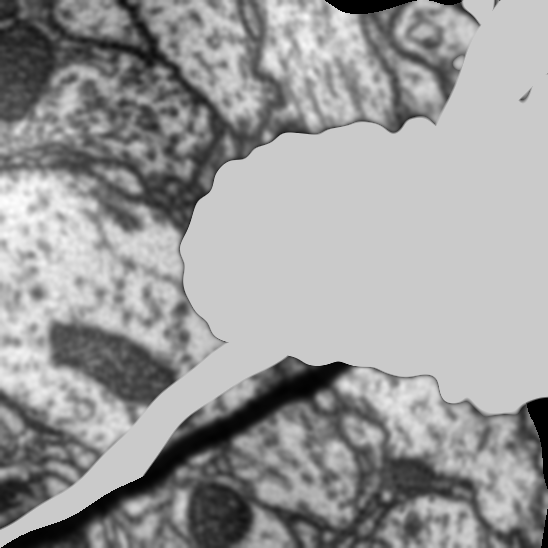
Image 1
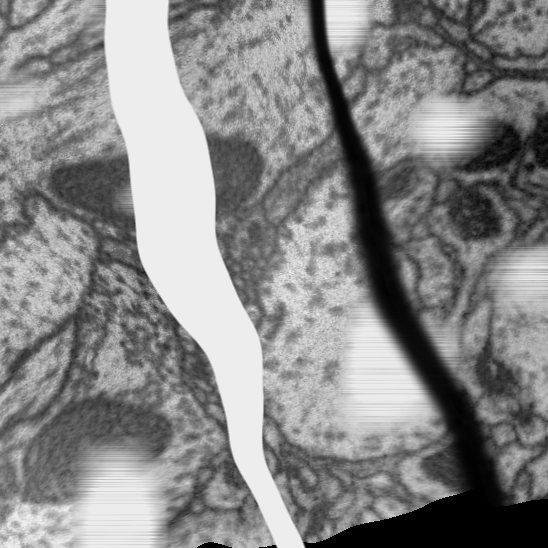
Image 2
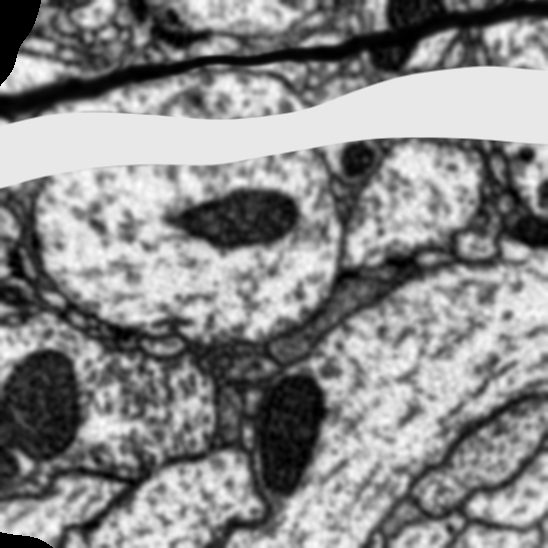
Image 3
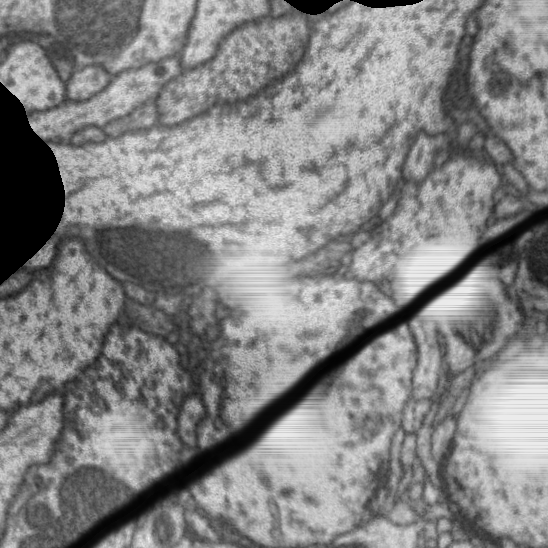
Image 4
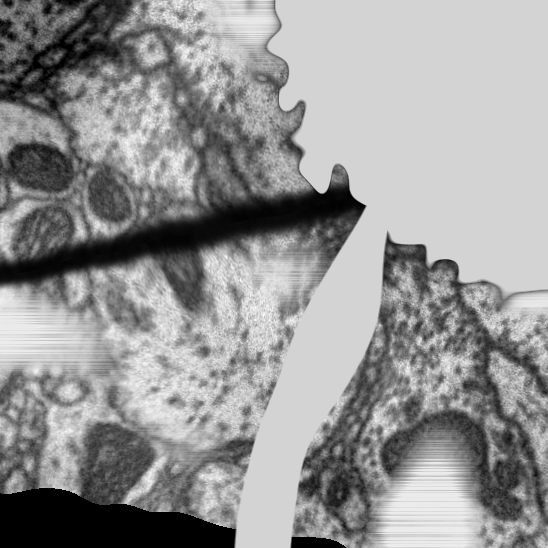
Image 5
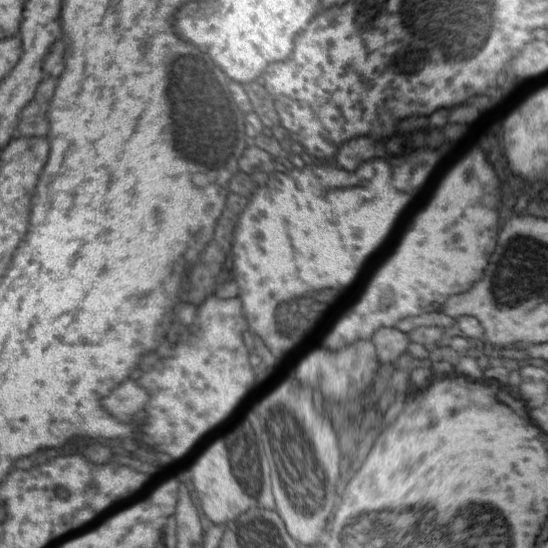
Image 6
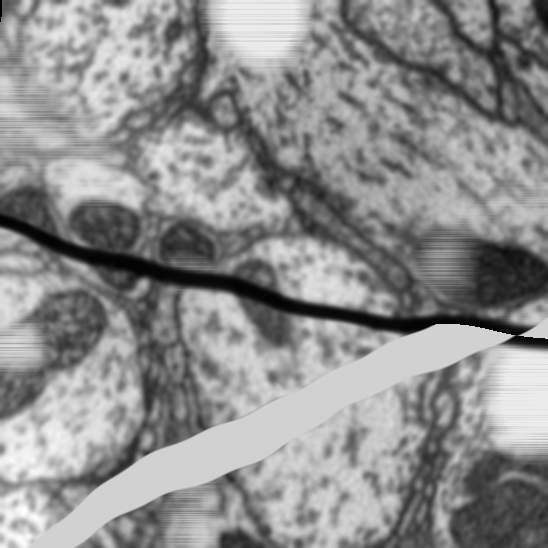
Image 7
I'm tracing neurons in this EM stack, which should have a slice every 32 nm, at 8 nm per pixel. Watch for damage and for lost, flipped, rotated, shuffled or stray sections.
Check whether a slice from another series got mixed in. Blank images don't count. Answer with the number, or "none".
none

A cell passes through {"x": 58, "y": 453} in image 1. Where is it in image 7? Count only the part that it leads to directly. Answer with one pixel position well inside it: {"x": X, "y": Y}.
{"x": 179, "y": 400}

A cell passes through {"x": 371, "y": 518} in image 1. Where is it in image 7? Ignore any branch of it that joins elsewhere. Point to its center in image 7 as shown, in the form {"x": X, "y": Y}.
{"x": 135, "y": 121}

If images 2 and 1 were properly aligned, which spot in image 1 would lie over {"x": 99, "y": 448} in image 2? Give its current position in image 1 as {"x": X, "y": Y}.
{"x": 7, "y": 78}

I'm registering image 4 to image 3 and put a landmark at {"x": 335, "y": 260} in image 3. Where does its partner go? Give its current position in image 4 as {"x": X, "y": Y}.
{"x": 344, "y": 283}

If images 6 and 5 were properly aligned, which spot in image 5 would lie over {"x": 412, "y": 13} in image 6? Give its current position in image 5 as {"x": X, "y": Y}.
{"x": 448, "y": 424}

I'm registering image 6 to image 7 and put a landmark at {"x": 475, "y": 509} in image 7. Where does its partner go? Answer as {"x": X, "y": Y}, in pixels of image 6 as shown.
{"x": 448, "y": 39}

